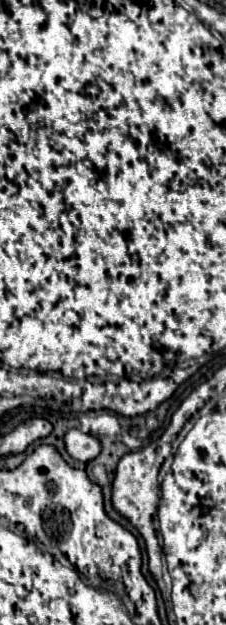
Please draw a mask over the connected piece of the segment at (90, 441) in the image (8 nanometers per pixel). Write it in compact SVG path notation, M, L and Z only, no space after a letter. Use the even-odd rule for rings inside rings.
M73 428L65 434L65 444L69 454L81 462L89 462L101 452L101 442L95 436L81 432L79 428Z

